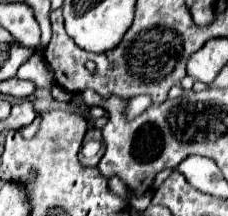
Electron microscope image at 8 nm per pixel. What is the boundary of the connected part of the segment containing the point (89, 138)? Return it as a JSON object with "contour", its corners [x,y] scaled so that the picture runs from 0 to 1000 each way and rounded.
{"contour":[[[386,606],[351,690],[351,755],[368,773],[421,773],[456,718],[456,653],[439,606]]]}

